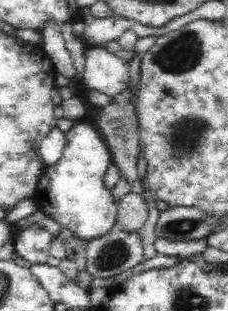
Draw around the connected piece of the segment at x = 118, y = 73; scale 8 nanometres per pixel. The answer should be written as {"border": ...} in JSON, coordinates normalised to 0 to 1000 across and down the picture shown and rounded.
{"border":[[[377,148],[368,164],[364,270],[478,309],[531,293],[566,264],[557,203],[456,148]]]}

